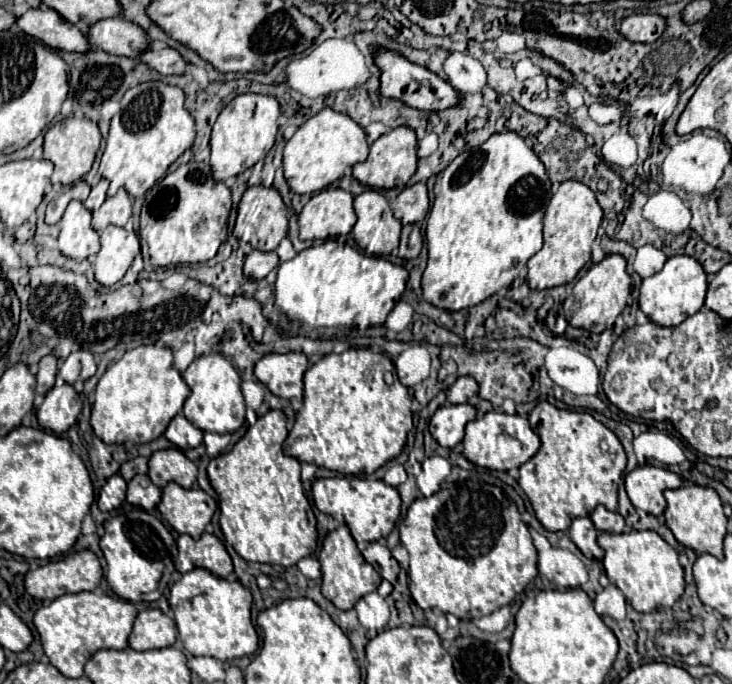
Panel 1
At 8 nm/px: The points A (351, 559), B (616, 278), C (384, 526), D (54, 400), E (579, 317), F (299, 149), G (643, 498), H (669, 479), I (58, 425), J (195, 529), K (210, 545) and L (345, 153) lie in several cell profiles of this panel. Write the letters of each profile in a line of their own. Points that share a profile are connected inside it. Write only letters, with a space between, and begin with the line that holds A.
A
B E
C
D I
F L
G H
J
K

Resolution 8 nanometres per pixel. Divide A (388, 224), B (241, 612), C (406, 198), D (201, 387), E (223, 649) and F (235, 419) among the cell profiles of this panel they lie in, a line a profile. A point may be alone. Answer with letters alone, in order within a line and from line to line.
A
B E
C
D F

